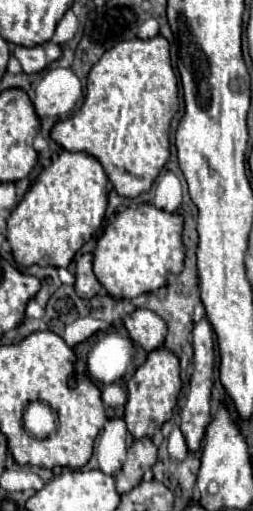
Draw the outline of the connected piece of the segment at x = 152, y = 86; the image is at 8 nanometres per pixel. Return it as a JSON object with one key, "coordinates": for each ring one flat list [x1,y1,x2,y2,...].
{"coordinates":[[154,36,150,40,124,40,110,48,92,66,86,80,86,98,80,112,56,122,50,138,68,152,84,152,96,158,104,166,104,172,114,190,124,198,136,198,152,188,154,180,170,158,170,122,178,108,178,80,170,64,166,38]]}

